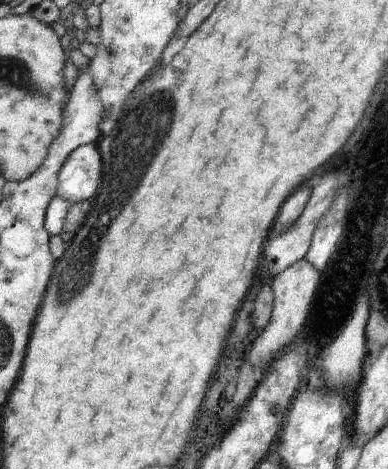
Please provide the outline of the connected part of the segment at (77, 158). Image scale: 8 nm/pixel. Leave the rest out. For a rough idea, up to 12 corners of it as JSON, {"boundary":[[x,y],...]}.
{"boundary":[[97,144],[72,152],[57,196],[94,202],[104,168]]}

